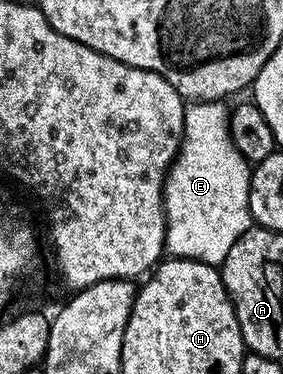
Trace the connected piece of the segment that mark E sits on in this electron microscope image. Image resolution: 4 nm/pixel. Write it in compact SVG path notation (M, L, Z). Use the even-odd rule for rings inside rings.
M192 101L184 108L184 140L180 142L180 151L176 154L176 159L168 169L168 175L164 179L164 246L169 256L177 259L196 259L200 263L211 263L219 265L224 262L226 253L230 253L230 245L238 241L242 233L246 233L248 228L253 226L254 220L250 213L250 181L252 180L252 167L244 154L238 150L232 140L232 134L228 128L229 108L220 101Z

